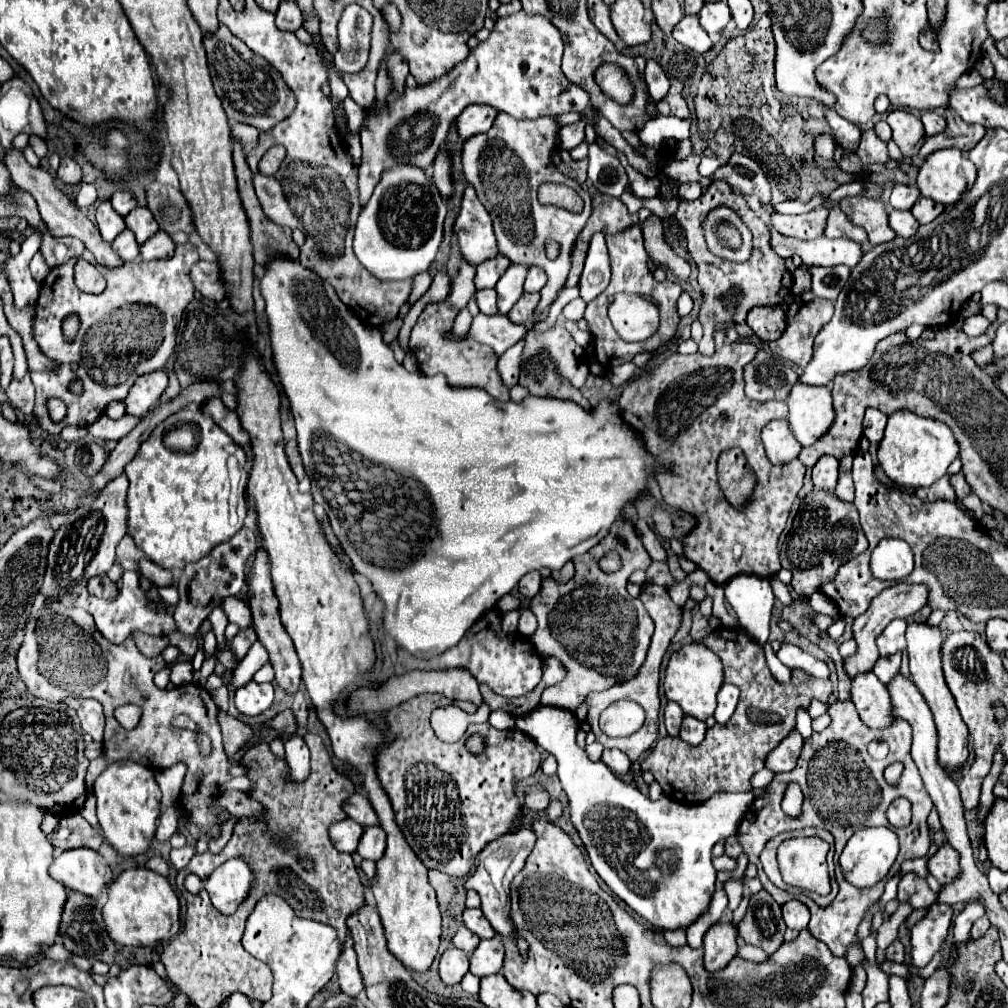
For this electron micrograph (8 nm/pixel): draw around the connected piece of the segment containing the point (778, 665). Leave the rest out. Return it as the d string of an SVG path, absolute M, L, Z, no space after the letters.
M769 642L765 643L765 646L763 645L763 650L773 677L780 683L790 682L792 679L791 670L779 661Z

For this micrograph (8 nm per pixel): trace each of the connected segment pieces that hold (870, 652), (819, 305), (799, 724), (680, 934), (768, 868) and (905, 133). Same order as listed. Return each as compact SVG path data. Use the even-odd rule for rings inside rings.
M899 583L891 589L885 589L881 595L877 595L873 599L873 603L869 605L869 609L865 613L861 613L859 617L853 619L853 637L859 645L859 651L855 657L849 657L845 659L845 671L849 677L857 675L857 673L863 673L863 671L871 671L873 663L877 661L879 657L879 651L877 651L877 645L875 645L875 639L877 635L885 629L885 625L889 625L893 619L907 619L911 617L913 613L917 613L927 601L927 589L923 585L907 585L907 583Z
M811 291L795 295L793 303L789 305L789 315L787 315L787 327L783 331L783 335L777 341L769 343L769 349L773 355L787 359L799 367L805 367L813 357L813 343L817 333L821 331L821 327L833 317L834 305L827 299L815 297Z
M799 709L796 715L796 729L801 733L803 739L808 739L813 734L812 719L809 711L806 709Z
M681 929L681 931L663 931L663 937L665 937L665 941L667 941L669 945L673 945L673 947L683 947L683 945L687 945L685 931L683 931L683 929Z
M781 833L781 835L773 837L773 839L765 845L765 849L763 849L763 853L761 853L761 865L763 865L765 873L767 873L767 877L769 877L779 889L789 889L789 885L783 883L781 873L779 873L779 869L777 869L777 861L775 861L775 851L777 851L779 843L785 841L785 839L791 839L791 835L789 835L789 833Z
M897 109L887 115L887 123L893 129L893 141L899 145L903 157L915 157L925 141L921 119L905 109Z

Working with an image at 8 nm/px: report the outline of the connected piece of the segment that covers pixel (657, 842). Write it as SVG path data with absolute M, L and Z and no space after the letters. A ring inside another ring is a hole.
M539 705L529 715L519 717L515 721L515 727L529 735L545 751L555 755L559 765L557 775L569 799L571 823L579 833L597 875L607 883L607 887L657 929L689 927L707 909L711 895L715 891L711 849L717 841L733 837L737 833L737 827L741 825L741 819L749 805L753 803L755 795L751 791L717 793L711 799L695 805L681 805L665 795L657 801L651 801L637 787L623 783L619 777L615 777L611 769L601 761L587 759L585 751L575 745L579 721L571 711Z

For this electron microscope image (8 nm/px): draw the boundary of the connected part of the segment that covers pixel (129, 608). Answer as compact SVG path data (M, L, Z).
M125 571L121 577L123 585L117 593L115 599L105 601L105 599L97 599L95 595L89 595L89 613L95 619L97 629L101 631L101 635L105 639L109 639L109 643L113 645L121 645L125 639L133 639L135 633L145 633L145 635L159 635L159 637L169 637L177 631L175 619L171 615L171 609L167 607L167 603L163 599L149 599L147 593L141 589L139 585L139 575L135 571Z

